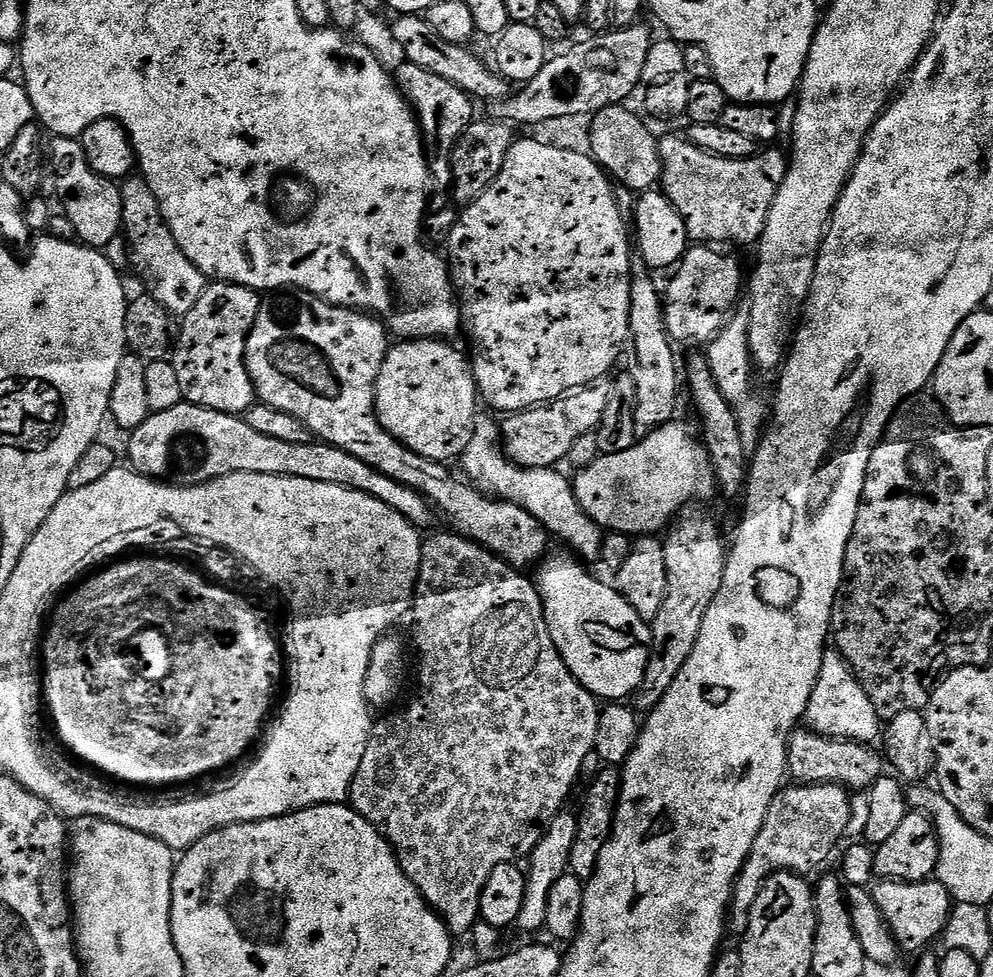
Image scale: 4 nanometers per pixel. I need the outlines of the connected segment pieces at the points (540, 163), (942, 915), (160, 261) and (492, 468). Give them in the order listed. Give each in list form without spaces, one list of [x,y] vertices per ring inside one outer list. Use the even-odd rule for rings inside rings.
[[[531,138],[517,139],[513,143],[510,154],[506,154],[506,162],[498,174],[498,178],[472,204],[467,205],[459,213],[459,220],[446,239],[447,255],[450,257],[450,271],[462,293],[462,308],[466,320],[472,323],[472,340],[476,343],[476,357],[471,357],[472,371],[476,374],[476,386],[481,397],[488,399],[492,408],[503,414],[525,412],[527,408],[535,408],[549,404],[551,400],[559,400],[573,390],[595,385],[612,367],[620,356],[620,351],[629,343],[631,330],[631,286],[632,257],[634,244],[628,241],[630,228],[620,213],[616,201],[613,181],[607,172],[592,159],[589,153],[572,153],[570,150],[555,149],[554,146],[542,146]]]
[[[935,878],[918,882],[880,880],[876,885],[871,885],[870,891],[874,902],[878,902],[878,908],[886,918],[893,938],[905,953],[916,951],[919,953],[924,950],[919,948],[926,947],[931,940],[939,941],[943,937],[954,907],[954,896],[939,880]]]
[[[132,176],[121,185],[123,194],[124,236],[130,248],[133,264],[149,278],[151,293],[164,305],[171,315],[182,318],[194,308],[208,285],[208,278],[182,253],[174,240],[158,200],[143,177]]]
[[[477,419],[476,432],[468,444],[468,450],[462,457],[464,468],[469,477],[478,481],[485,493],[501,500],[510,500],[522,506],[534,518],[538,518],[553,537],[565,540],[579,557],[585,561],[601,559],[604,550],[605,533],[596,524],[576,497],[573,481],[568,480],[556,468],[520,468],[513,460],[504,455],[502,447],[502,428],[492,420]]]

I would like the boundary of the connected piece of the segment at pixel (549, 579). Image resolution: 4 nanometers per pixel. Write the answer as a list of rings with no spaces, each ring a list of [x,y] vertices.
[[[565,553],[545,557],[537,567],[537,576],[534,576],[556,649],[577,682],[593,696],[604,702],[627,701],[644,681],[648,661],[654,655],[651,625],[638,615],[615,587],[602,584],[584,568],[586,566],[577,557]]]

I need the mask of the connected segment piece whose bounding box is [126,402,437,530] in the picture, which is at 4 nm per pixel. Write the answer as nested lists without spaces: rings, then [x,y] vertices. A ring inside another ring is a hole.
[[[187,402],[174,406],[174,410],[149,414],[140,426],[132,430],[126,460],[141,476],[151,476],[182,488],[193,488],[239,472],[274,474],[310,478],[310,482],[330,482],[330,486],[346,486],[350,490],[370,494],[372,498],[378,498],[378,502],[386,502],[386,506],[398,510],[417,530],[430,527],[437,516],[433,505],[422,493],[396,482],[394,478],[386,478],[386,474],[374,470],[374,466],[362,462],[362,458],[346,454],[346,450],[338,446],[266,438],[266,434],[258,434],[247,419],[222,414],[218,410],[206,410]]]

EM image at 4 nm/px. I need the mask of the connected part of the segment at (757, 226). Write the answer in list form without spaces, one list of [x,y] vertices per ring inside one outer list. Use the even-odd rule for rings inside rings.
[[[680,136],[660,140],[660,160],[664,163],[662,191],[682,214],[689,237],[704,246],[755,245],[788,173],[789,157],[772,152],[776,150],[764,150],[743,160],[731,160],[702,150]]]

